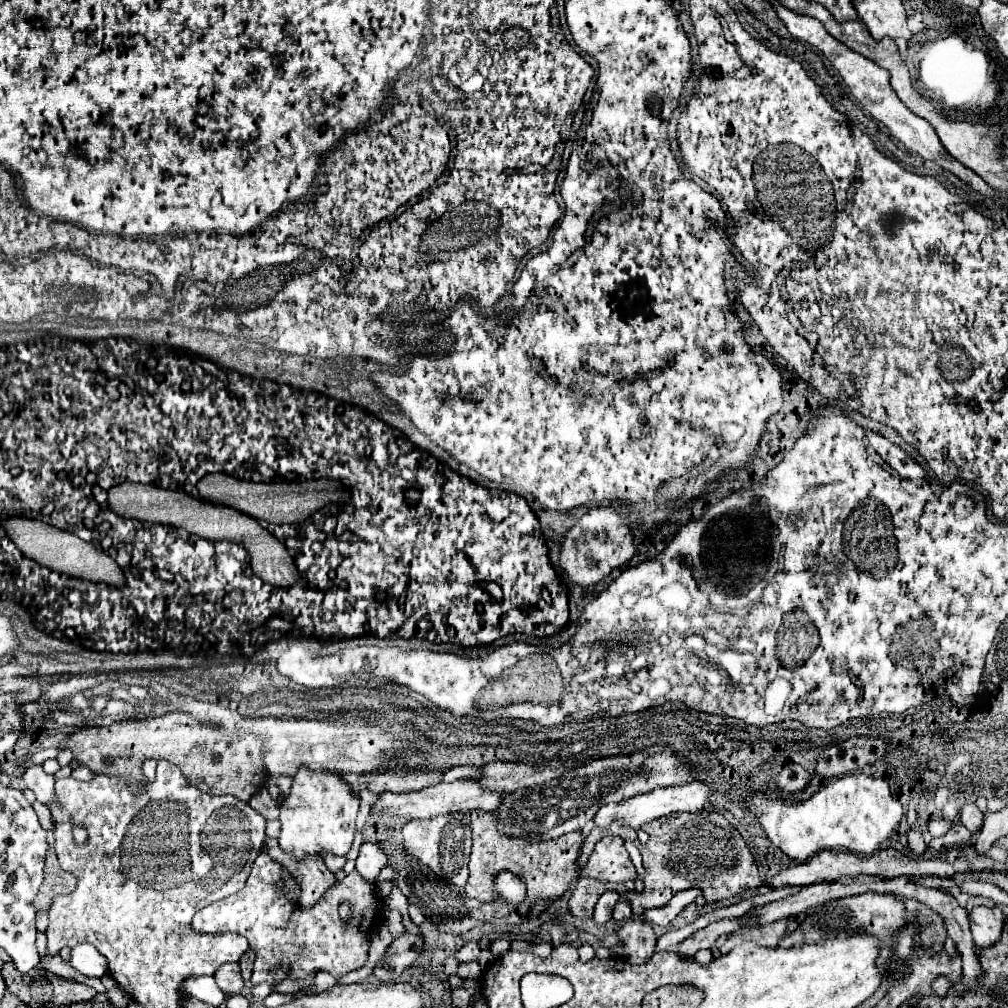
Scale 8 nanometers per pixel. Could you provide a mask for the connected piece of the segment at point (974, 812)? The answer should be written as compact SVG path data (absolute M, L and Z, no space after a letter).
M972 803L972 805L966 805L966 807L962 809L960 819L962 819L962 825L964 825L970 833L978 833L978 831L982 829L982 825L984 825L984 813L982 813L974 803Z

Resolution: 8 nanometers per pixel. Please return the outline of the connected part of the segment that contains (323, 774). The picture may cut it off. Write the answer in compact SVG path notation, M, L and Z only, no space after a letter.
M302 767L294 775L292 791L280 809L280 849L302 861L310 855L346 855L354 841L354 823L360 807L360 797L350 791L350 785L332 771L310 771Z

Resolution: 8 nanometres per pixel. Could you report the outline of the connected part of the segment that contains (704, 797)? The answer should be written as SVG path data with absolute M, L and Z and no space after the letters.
M692 781L688 785L682 785L682 787L664 787L664 789L654 789L650 793L644 793L644 795L636 795L632 799L626 799L626 801L620 801L620 803L610 803L610 805L602 805L596 815L594 815L594 823L596 827L600 829L608 829L610 823L618 821L618 823L624 823L628 827L632 827L634 831L640 831L640 827L648 821L654 821L654 819L660 819L660 817L668 817L672 813L678 813L678 811L700 811L708 805L708 795L712 793L712 785L708 783L698 783L698 781Z

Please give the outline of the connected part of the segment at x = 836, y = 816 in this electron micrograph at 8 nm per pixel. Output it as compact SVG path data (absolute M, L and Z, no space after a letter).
M844 775L832 779L814 797L802 803L792 799L766 799L764 791L754 791L746 803L762 823L768 839L794 861L806 861L824 849L870 855L890 837L902 819L902 805L892 797L886 779L868 775Z

